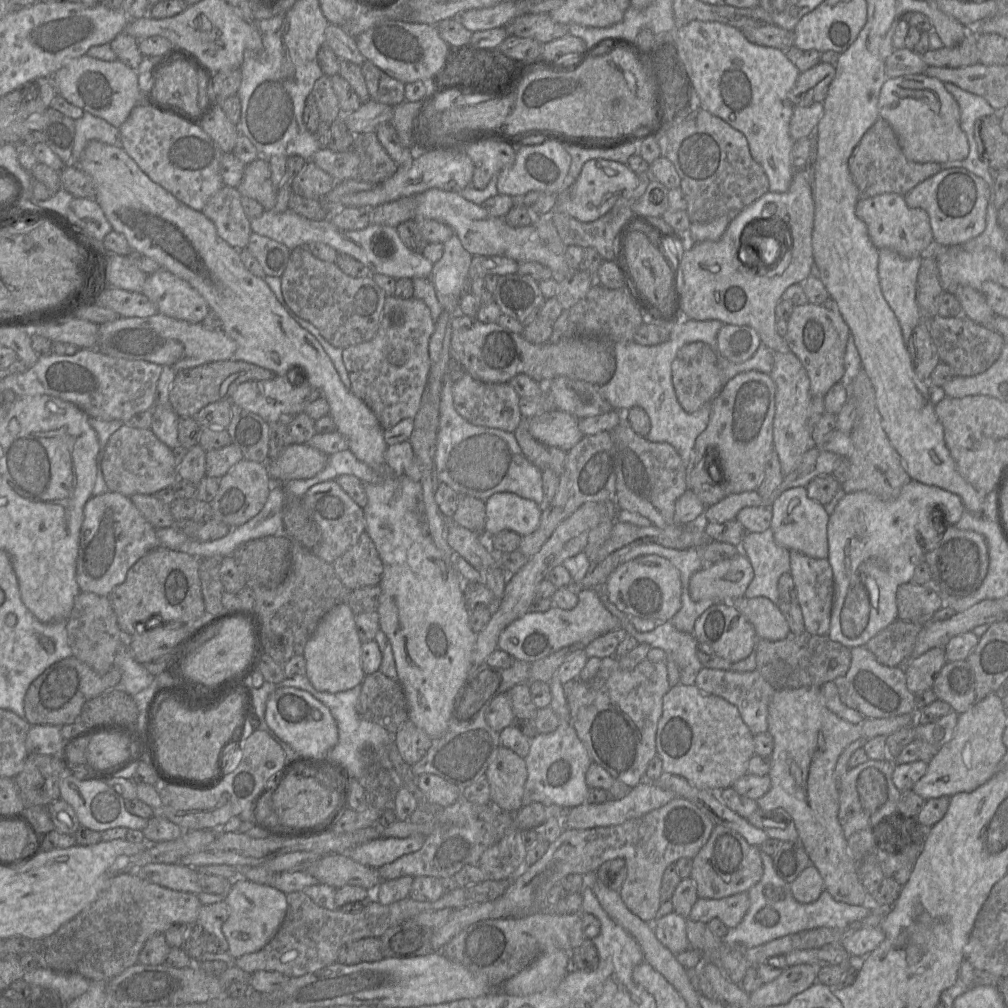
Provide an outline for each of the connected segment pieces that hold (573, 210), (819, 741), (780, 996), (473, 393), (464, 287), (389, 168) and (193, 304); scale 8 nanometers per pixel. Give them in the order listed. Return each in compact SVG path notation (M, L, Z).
M596 158L584 163L581 172L570 186L570 197L561 205L557 200L553 211L567 213L581 222L592 222L606 214L620 198L631 200L631 193L638 184L637 174L627 164Z
M816 687L776 690L770 700L767 732L774 740L768 774L771 787L755 801L765 812L785 810L791 816L799 841L811 864L819 871L825 890L838 902L858 906L869 903L869 894L862 884L858 863L849 852L838 820L839 782L835 778L838 758L849 744L859 738L888 736L914 723L915 713L891 718L865 718L858 724L850 723L827 708L821 688Z
M816 964L789 966L778 978L749 994L750 1002L758 1007L787 1004L818 981L820 969Z
M466 374L454 382L452 394L455 410L473 425L497 428L514 434L522 420L520 396L509 383L485 383Z
M453 235L444 244L443 255L433 264L429 279L435 289L442 310L451 315L458 314L460 300L469 291L468 272L473 255Z
M375 131L355 135L352 149L360 159L357 178L354 180L380 184L392 177L398 169L380 144Z
M160 268L147 276L143 293L158 309L158 314L201 323L210 312L205 299L185 280Z

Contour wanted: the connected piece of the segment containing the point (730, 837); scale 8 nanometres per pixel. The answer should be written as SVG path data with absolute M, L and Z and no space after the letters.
M715 825L706 844L692 859L690 874L697 887L699 898L721 899L735 894L749 892L763 876L761 849L749 844L738 832Z

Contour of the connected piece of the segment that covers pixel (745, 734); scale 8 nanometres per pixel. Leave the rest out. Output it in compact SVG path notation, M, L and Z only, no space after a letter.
M678 684L663 698L662 715L656 733L657 755L661 758L664 775L677 775L693 786L719 792L732 787L734 782L748 774L748 763L755 755L754 735L743 721L738 708L716 695L702 692L695 684Z

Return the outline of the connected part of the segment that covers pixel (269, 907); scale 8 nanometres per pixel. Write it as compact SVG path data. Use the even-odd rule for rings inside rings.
M244 878L232 882L224 901L229 906L229 917L224 922L222 931L229 943L228 953L234 959L264 948L278 932L287 912L285 893L271 885L255 883Z

